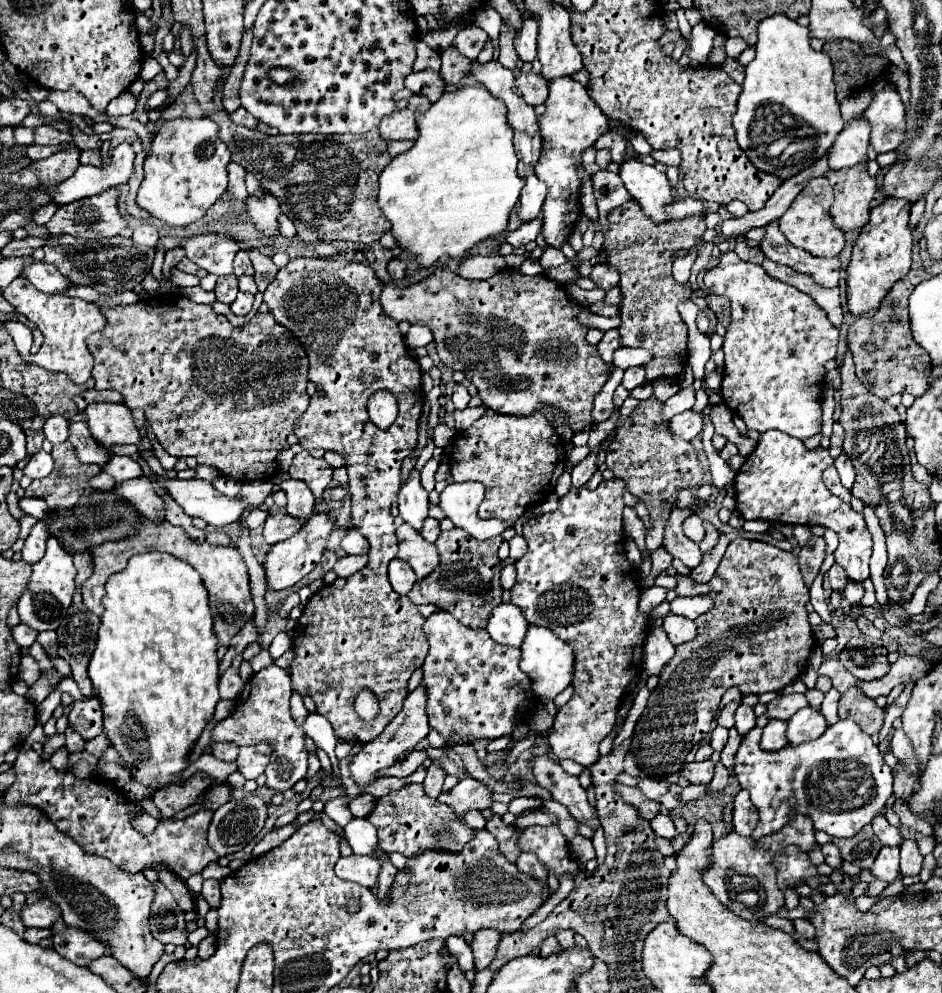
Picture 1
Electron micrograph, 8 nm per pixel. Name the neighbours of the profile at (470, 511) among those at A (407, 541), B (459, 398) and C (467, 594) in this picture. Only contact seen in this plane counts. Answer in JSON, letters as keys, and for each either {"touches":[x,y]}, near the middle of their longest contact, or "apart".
{"A":"apart","B":"apart","C":{"touches":[473,536]}}

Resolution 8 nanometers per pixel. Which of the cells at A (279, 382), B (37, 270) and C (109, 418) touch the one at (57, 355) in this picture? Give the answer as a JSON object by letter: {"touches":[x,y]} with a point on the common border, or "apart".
{"A":{"touches":[91,334]},"B":{"touches":[37,288]},"C":"apart"}

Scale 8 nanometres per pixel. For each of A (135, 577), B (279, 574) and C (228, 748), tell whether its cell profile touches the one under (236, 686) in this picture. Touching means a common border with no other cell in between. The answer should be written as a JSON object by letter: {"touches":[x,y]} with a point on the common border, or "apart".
{"A":{"touches":[218,686]},"B":"apart","C":"apart"}

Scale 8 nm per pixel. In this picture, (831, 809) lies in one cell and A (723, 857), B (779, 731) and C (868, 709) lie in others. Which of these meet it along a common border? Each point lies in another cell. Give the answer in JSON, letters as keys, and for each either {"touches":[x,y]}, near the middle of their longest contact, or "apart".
{"A":{"touches":[783,827]},"B":{"touches":[769,750]},"C":{"touches":[858,724]}}

